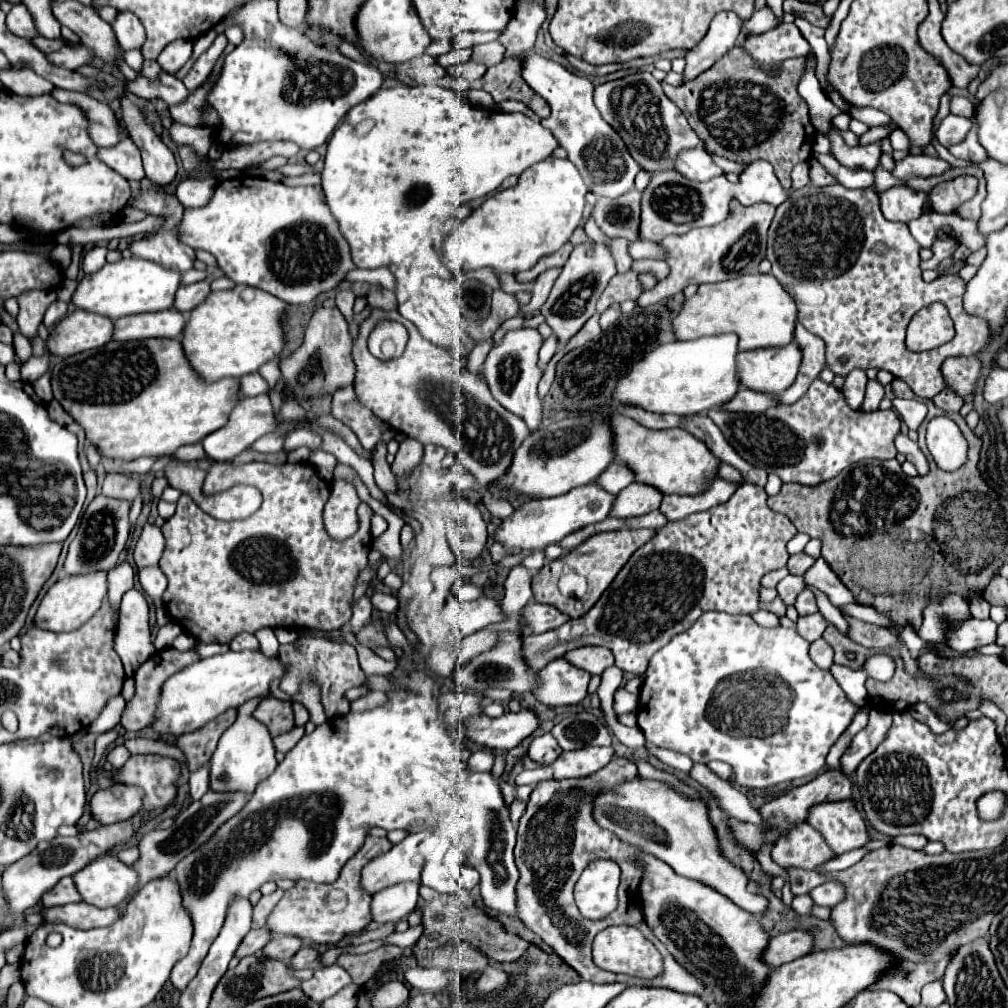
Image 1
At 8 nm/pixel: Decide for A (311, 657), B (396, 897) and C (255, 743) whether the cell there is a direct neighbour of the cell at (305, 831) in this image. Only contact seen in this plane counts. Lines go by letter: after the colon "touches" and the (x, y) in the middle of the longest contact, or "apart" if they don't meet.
A: touches (340, 716)
B: apart
C: touches (264, 779)

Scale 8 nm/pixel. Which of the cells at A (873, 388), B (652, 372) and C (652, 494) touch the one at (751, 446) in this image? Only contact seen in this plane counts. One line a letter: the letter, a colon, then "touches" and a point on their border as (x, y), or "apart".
A: touches (869, 411)
B: touches (712, 408)
C: apart

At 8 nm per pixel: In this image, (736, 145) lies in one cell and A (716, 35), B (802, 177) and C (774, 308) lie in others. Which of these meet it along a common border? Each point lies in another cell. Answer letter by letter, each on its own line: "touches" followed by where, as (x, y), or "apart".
A: touches (711, 66)
B: touches (791, 171)
C: apart

